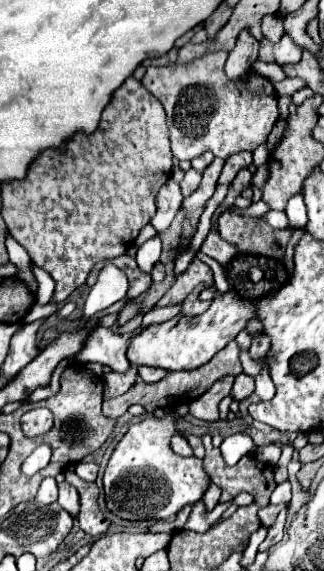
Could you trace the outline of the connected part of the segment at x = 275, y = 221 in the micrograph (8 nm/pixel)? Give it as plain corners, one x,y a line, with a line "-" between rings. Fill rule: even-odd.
269,210
267,214
259,216
259,222
269,224
269,226
271,226
271,228
275,228
275,230
289,228
289,220
287,220
287,216
285,216
285,212
283,212
283,210

